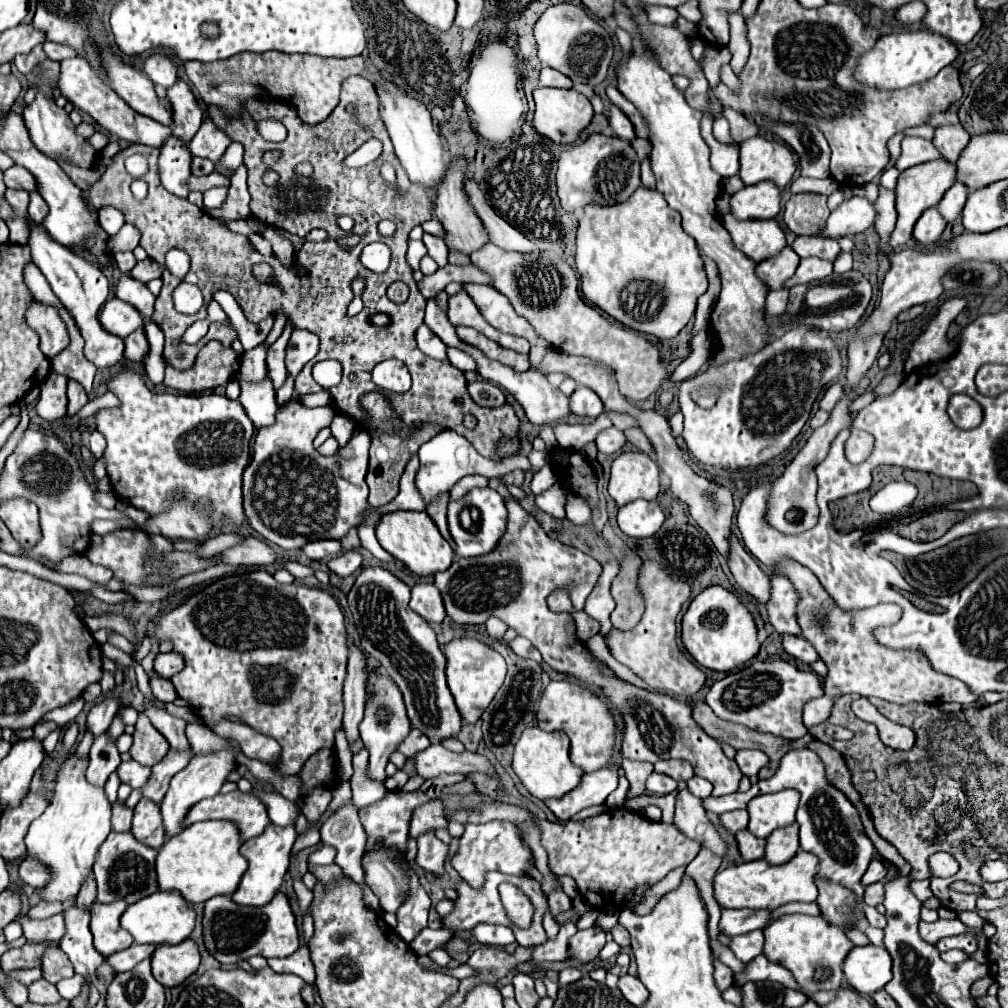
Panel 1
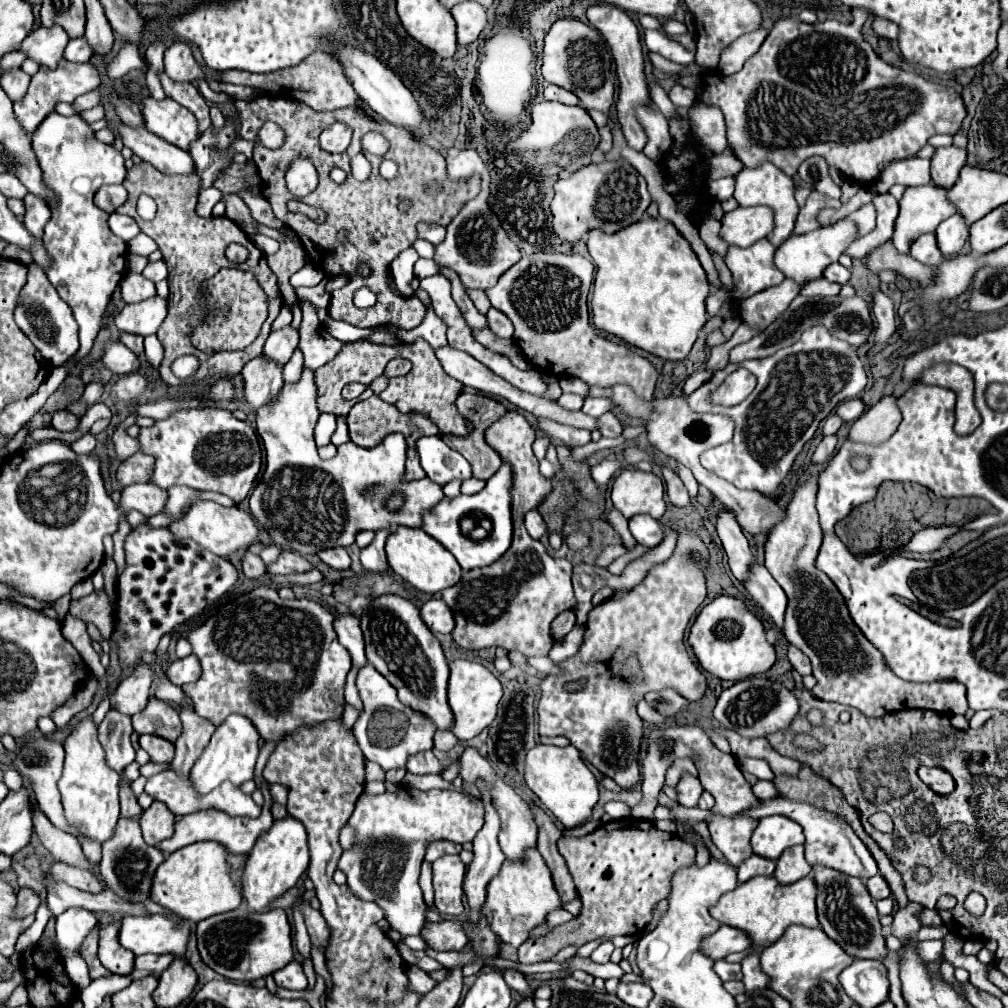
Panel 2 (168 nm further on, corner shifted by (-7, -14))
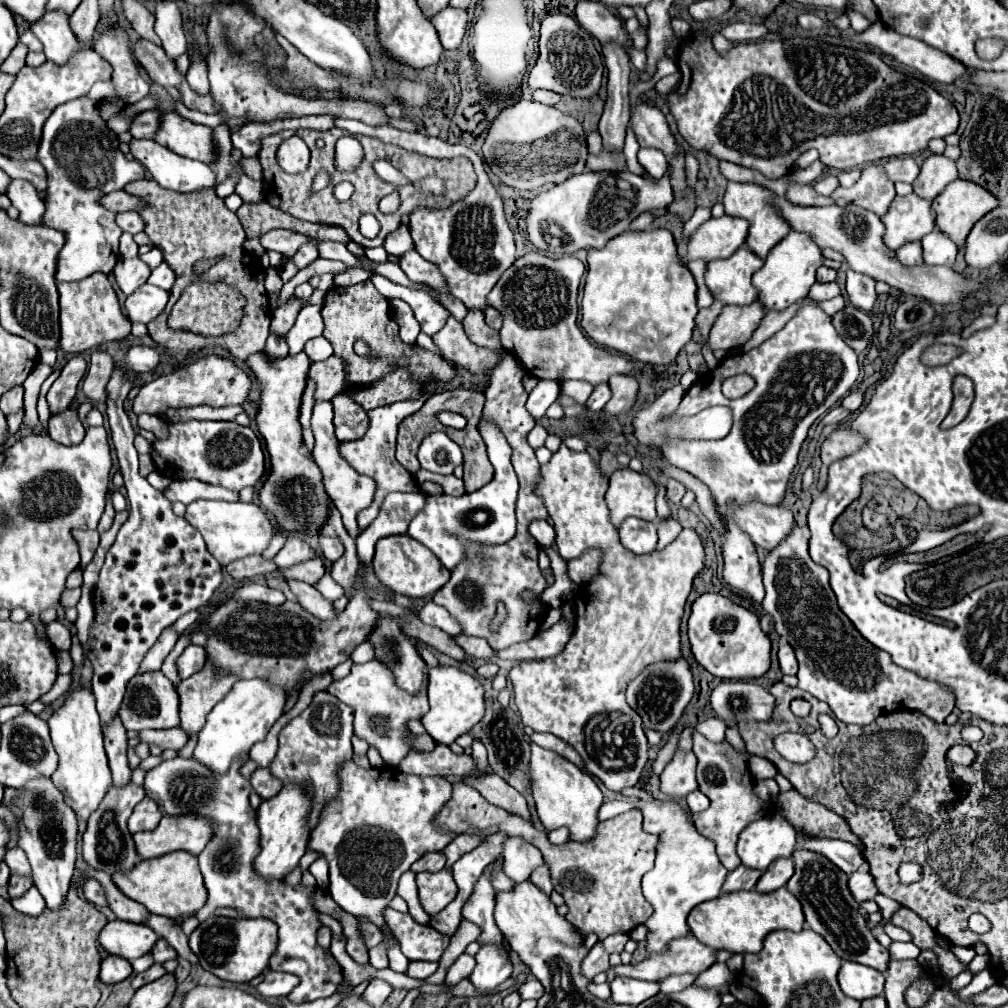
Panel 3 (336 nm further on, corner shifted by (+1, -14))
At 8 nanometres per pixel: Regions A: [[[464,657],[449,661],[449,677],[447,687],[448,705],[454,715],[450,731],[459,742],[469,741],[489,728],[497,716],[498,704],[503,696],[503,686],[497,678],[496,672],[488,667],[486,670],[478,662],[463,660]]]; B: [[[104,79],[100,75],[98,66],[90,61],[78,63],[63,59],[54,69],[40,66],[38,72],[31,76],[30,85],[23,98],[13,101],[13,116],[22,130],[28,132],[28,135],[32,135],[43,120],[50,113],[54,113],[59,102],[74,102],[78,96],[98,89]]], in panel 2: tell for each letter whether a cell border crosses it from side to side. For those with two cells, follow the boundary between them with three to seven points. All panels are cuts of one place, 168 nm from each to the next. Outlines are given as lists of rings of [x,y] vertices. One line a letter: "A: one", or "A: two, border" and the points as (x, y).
A: one
B: one

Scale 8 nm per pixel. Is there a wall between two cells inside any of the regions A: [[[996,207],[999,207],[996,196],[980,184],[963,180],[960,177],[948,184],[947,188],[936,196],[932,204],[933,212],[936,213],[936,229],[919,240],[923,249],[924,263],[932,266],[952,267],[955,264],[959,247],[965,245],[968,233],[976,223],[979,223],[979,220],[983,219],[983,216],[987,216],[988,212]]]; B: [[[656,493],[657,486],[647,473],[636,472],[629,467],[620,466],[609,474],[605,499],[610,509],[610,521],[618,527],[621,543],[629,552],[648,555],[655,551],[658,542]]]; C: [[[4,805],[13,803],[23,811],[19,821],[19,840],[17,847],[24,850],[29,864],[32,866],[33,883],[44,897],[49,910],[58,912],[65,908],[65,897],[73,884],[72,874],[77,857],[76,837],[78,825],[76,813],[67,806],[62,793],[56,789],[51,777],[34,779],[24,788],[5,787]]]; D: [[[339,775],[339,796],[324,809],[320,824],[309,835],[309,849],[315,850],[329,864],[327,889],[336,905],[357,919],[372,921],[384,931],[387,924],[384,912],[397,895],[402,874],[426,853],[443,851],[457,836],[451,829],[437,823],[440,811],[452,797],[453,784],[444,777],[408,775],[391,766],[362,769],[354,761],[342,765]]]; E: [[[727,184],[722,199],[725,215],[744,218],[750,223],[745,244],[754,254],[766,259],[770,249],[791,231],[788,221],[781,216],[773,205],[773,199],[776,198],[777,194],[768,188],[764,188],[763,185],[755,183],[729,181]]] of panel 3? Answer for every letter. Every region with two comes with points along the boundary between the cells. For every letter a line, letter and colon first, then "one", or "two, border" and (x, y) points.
A: two, border (936, 229), (946, 234), (958, 247)
B: two, border (656, 522), (644, 520), (640, 517), (628, 516), (621, 522), (619, 527)
C: one
D: one
E: one

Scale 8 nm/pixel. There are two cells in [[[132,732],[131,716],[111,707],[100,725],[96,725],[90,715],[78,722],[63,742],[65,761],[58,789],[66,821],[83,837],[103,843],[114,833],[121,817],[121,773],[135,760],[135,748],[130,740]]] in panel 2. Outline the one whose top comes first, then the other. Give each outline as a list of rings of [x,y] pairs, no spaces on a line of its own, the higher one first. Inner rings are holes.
[[[111,707],[97,728],[98,740],[106,752],[108,766],[115,772],[123,773],[126,766],[135,760],[135,748],[130,740],[133,732],[131,716]]]
[[[93,715],[81,720],[70,730],[63,742],[65,761],[62,777],[58,784],[61,803],[66,821],[83,837],[91,838],[99,843],[112,837],[119,817],[119,783],[121,773],[108,766],[106,752],[98,740],[98,728]]]

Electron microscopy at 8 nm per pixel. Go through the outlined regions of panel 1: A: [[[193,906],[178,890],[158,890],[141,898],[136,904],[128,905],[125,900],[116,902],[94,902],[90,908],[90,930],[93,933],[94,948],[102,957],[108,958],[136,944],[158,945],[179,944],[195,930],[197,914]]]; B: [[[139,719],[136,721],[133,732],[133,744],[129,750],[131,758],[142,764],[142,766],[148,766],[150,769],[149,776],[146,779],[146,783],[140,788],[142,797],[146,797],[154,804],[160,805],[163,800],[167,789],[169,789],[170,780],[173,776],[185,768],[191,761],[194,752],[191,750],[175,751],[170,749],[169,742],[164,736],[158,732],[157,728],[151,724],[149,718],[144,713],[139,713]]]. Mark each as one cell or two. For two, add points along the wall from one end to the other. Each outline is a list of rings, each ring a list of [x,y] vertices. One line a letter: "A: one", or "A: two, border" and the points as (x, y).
A: two, border (128, 905), (120, 915), (119, 924), (132, 937), (134, 942)
B: two, border (170, 749), (159, 761), (149, 768)

